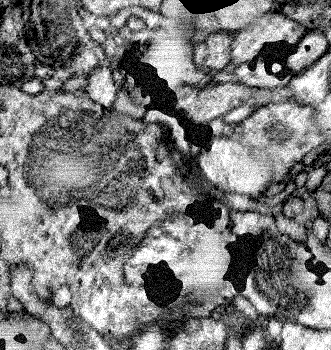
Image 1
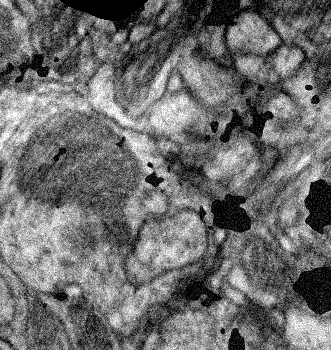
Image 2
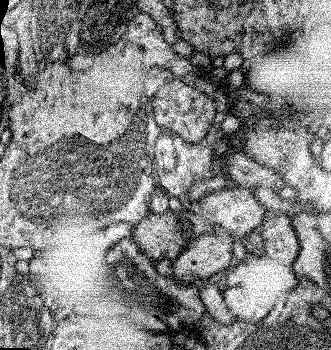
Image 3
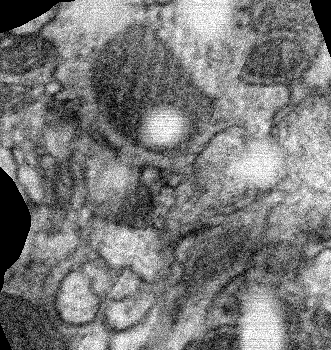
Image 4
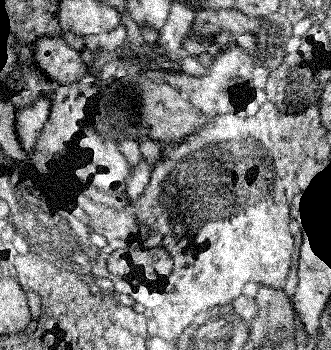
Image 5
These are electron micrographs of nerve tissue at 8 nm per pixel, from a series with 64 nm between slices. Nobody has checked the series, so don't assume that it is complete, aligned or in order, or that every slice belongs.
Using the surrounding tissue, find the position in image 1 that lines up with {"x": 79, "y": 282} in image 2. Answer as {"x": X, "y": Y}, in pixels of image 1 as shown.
{"x": 70, "y": 283}

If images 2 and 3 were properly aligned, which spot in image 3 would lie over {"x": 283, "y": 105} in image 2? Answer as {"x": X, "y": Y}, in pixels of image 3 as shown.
{"x": 290, "y": 250}

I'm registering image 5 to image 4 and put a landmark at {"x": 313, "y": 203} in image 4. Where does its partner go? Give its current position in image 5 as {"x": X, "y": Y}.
{"x": 70, "y": 312}

